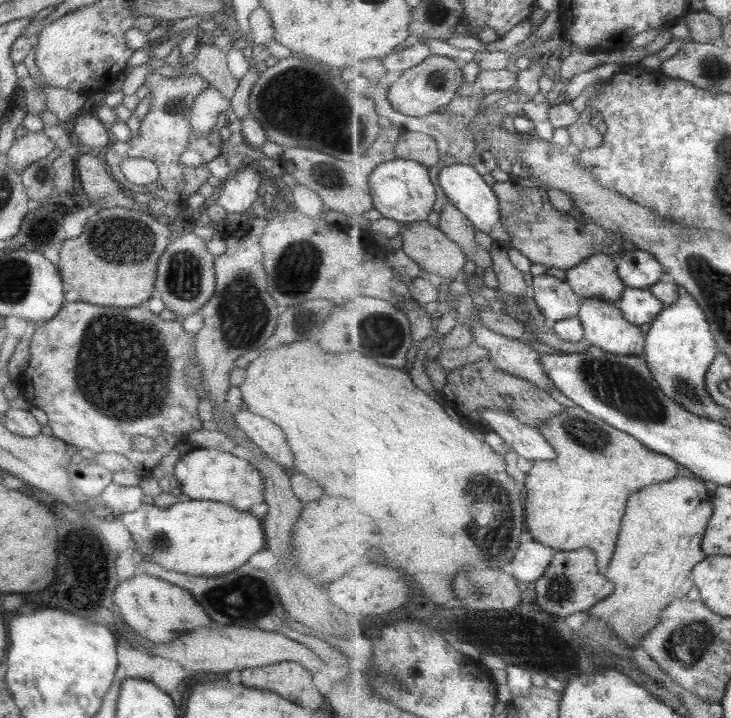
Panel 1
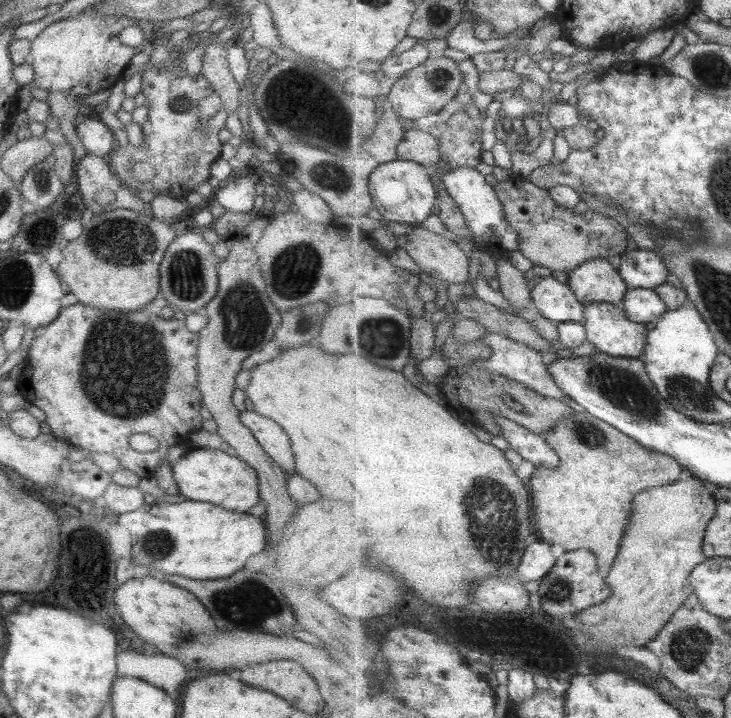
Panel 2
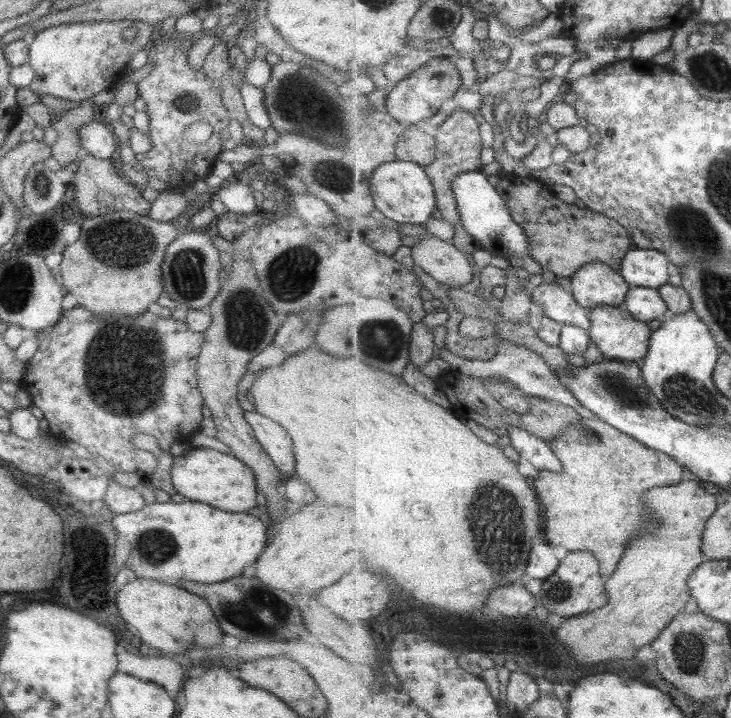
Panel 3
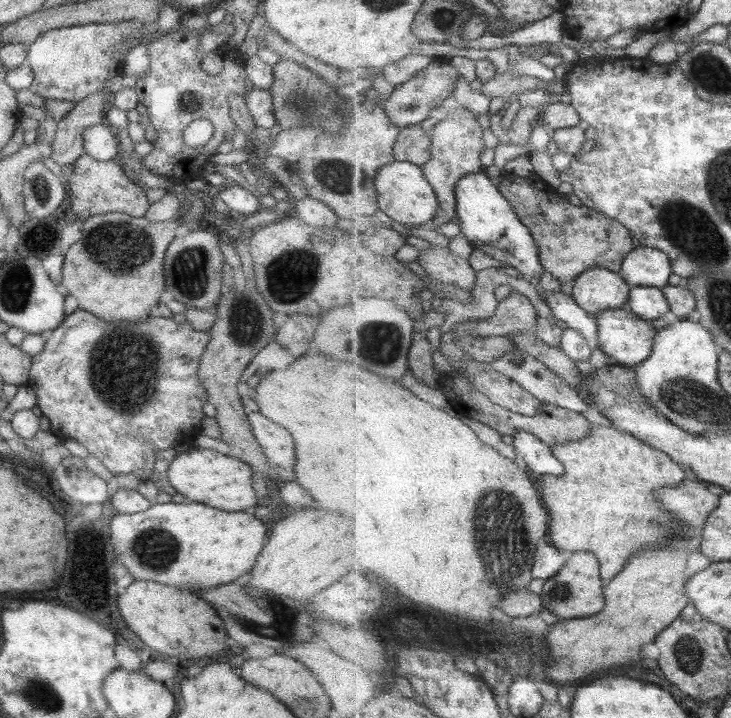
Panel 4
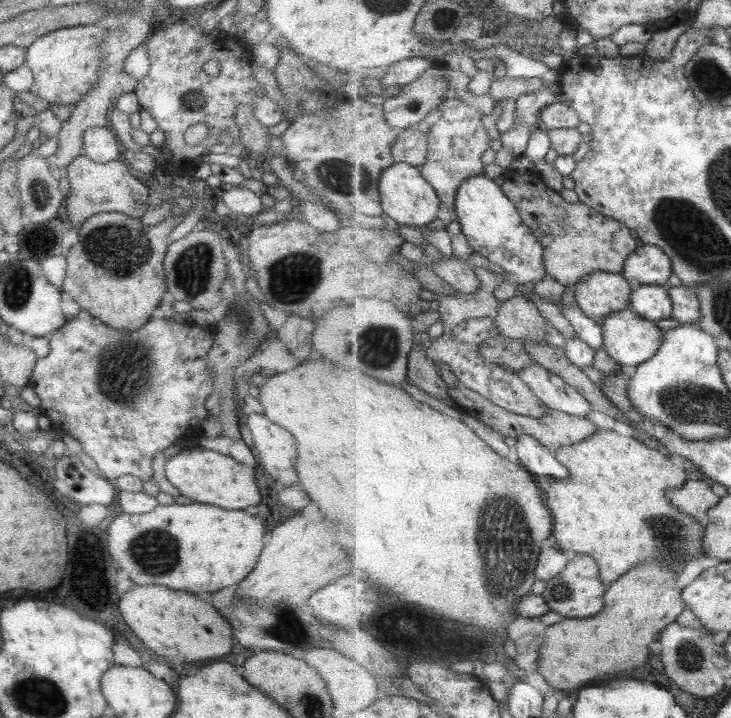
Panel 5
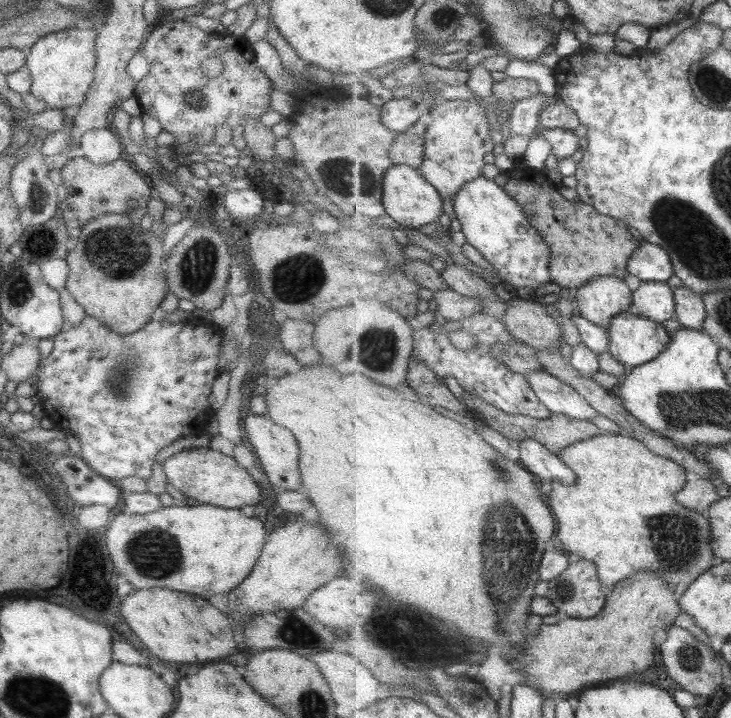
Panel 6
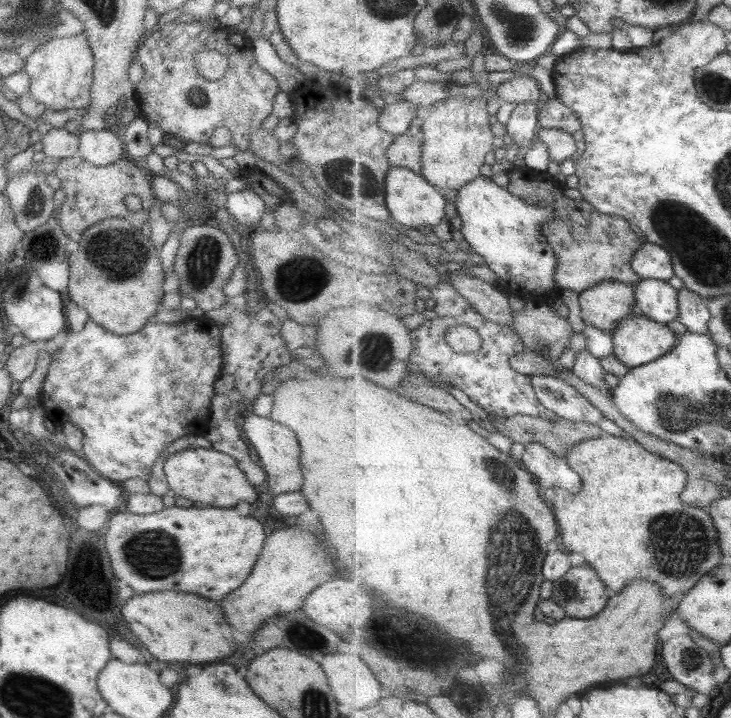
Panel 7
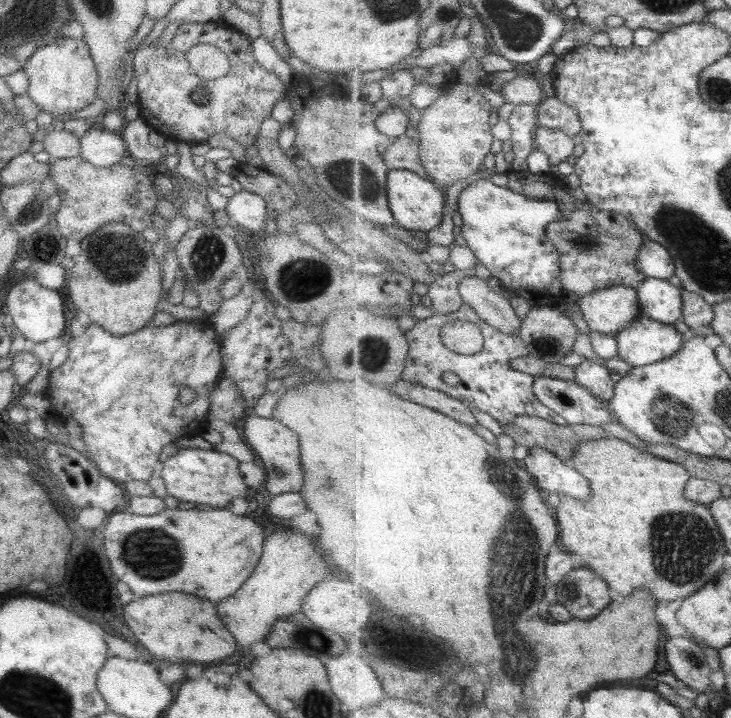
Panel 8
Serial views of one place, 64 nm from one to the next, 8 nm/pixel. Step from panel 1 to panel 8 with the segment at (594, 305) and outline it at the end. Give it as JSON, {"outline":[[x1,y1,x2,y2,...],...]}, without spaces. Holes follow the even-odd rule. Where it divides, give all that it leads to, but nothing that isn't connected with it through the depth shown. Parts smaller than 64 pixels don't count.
{"outline":[[644,315,616,337,621,348,619,356,632,366,643,367,674,357,683,349,687,334]]}

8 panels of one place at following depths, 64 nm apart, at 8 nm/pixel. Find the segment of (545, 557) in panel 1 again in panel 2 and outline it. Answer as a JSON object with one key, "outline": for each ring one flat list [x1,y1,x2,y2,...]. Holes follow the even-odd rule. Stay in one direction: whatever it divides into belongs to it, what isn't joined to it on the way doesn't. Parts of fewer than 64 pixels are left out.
{"outline":[[534,538,524,553,518,575,525,582,542,582,557,565,558,559,551,544]]}

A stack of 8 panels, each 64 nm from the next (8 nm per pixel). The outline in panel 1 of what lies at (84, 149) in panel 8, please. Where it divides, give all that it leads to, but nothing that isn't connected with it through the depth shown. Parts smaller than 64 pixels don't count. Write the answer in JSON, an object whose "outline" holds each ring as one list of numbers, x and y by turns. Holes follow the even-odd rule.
{"outline":[[88,112,78,114,69,128,78,136,78,140,89,146,95,154,101,155,102,150,114,140,110,136,108,126]]}

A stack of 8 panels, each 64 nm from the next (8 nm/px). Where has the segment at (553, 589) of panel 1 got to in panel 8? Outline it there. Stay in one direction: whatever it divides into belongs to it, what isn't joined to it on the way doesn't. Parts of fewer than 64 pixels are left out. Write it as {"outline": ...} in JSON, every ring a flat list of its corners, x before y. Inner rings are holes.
{"outline":[[589,566,577,567,557,584,557,602,568,606,576,618,596,618,610,606,610,585]]}

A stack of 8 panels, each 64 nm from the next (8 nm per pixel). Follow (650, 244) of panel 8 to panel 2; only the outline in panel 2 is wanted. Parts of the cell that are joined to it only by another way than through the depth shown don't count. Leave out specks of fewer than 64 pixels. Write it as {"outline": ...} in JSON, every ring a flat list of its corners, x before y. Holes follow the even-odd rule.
{"outline":[[636,249,628,251,621,260,620,271,629,287,655,289,663,285,671,270,656,250]]}

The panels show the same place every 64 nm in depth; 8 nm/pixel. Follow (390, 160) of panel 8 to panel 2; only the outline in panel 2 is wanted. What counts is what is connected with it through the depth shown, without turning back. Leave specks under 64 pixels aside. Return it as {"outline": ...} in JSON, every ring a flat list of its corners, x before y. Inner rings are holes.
{"outline":[[409,127,399,146,399,158,416,161,432,169,443,159,441,141,431,133]]}

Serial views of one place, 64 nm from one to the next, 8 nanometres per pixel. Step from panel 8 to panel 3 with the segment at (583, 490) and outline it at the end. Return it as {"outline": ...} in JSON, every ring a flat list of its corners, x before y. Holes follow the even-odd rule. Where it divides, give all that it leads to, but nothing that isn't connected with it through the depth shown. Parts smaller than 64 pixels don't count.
{"outline":[[513,424,509,426,508,434,513,447,521,457,527,459,540,472,564,472,564,464,553,450,551,444,532,431,524,430]]}

